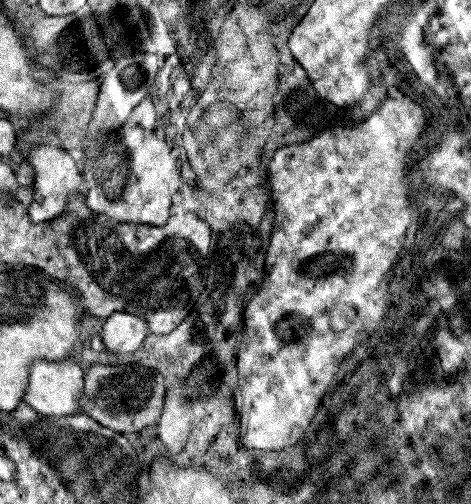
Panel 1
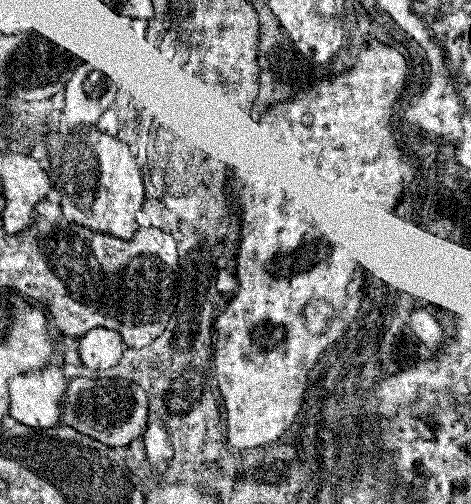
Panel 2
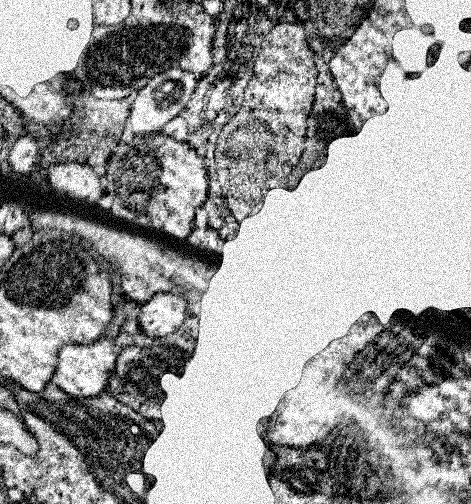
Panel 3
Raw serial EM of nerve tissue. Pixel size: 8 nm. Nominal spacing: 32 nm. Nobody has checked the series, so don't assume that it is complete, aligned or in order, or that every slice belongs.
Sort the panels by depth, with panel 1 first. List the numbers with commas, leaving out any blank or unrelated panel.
1, 3, 2

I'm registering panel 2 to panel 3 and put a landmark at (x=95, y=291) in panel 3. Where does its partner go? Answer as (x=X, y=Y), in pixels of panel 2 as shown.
(x=33, y=326)

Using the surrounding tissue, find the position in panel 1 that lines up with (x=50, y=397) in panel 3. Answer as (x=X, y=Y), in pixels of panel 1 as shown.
(x=22, y=416)

